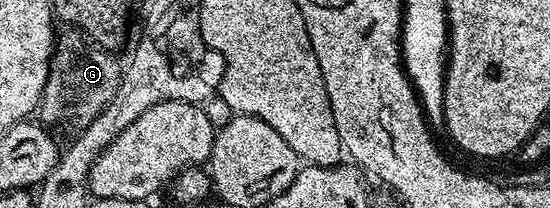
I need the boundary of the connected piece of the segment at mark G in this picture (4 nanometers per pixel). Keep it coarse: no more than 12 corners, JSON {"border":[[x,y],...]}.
{"border":[[82,31],[58,36],[37,115],[88,127],[121,63]]}

